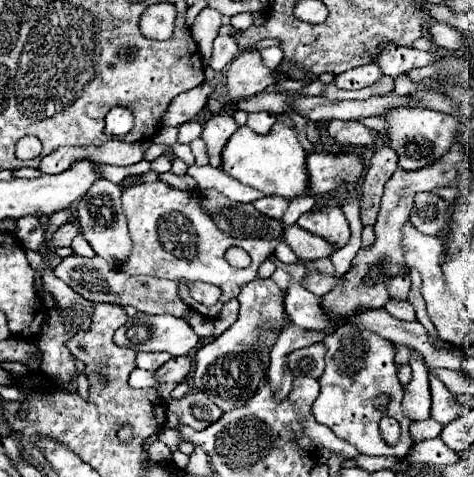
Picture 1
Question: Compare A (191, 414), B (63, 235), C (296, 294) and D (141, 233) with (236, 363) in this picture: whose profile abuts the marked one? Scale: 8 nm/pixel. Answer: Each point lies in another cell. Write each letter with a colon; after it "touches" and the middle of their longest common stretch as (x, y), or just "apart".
A: touches (210, 400)
B: apart
C: touches (284, 307)
D: touches (244, 286)

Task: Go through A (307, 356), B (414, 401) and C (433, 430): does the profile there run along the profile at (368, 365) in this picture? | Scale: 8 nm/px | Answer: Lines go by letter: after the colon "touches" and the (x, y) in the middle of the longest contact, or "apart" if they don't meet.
A: touches (324, 359)
B: touches (402, 408)
C: touches (410, 433)

